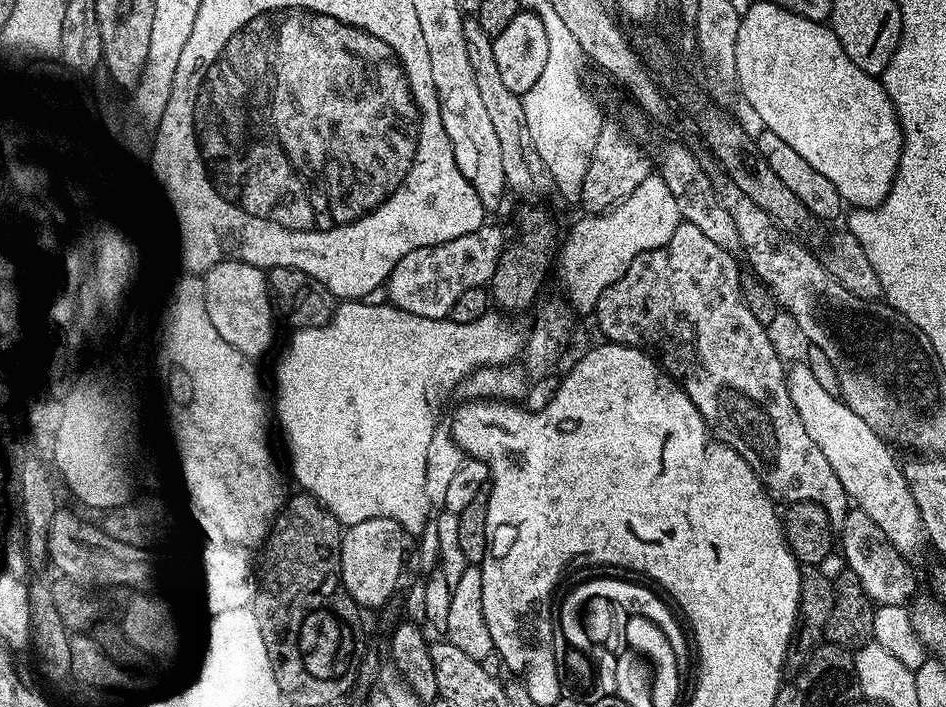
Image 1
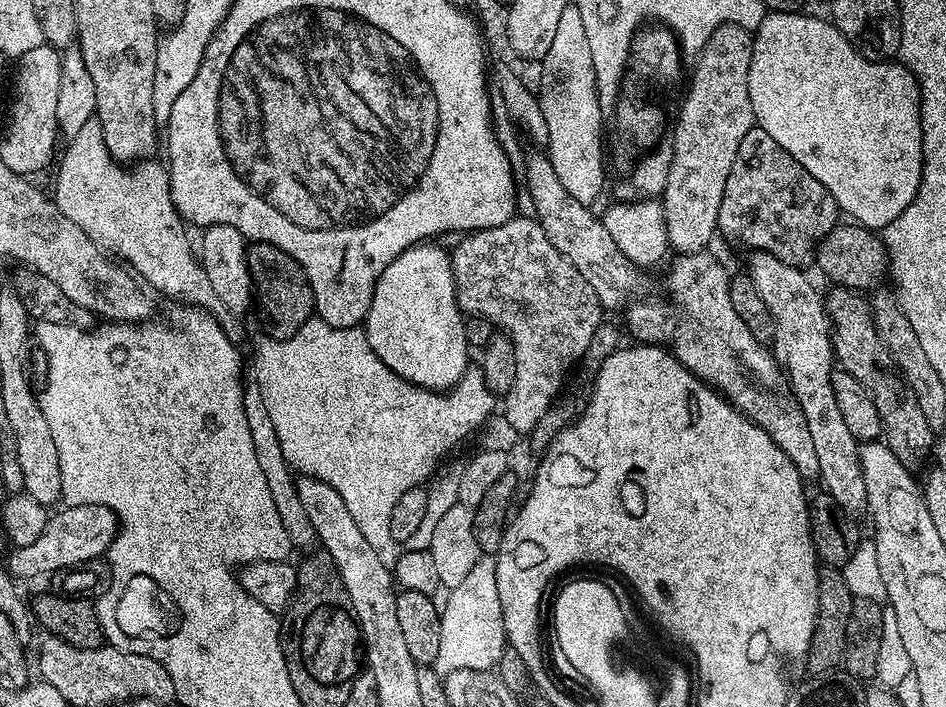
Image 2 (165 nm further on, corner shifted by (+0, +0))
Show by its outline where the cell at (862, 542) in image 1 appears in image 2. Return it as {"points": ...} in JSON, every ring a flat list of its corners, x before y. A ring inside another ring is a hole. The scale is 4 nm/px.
{"points":[[767,250,756,252,748,260,746,274,754,282,758,294,762,294,762,302,766,302,770,314,774,314,776,323,775,343,780,344,779,355,782,357,782,368,786,373,786,384,796,405,802,410,806,418,806,427,810,429,810,439,814,441,814,451,818,457,818,470,820,471,819,483,824,483,823,491,850,517,860,518,868,512,868,499,866,498,866,478,862,478,862,462,860,461,860,444,850,434,846,421,838,410,838,401,834,398,834,388,830,386,830,378,834,371,834,349,832,337,834,335,828,314,824,310,824,302,821,293,816,293,814,285,808,281,807,271,790,266]]}

